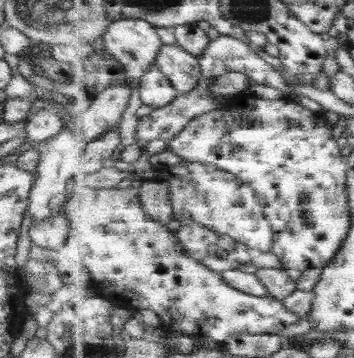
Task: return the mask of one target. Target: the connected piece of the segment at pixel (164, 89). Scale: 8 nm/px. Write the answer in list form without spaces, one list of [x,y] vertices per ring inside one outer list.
[[[156,65],[142,76],[138,91],[143,104],[153,109],[168,106],[180,95]]]

